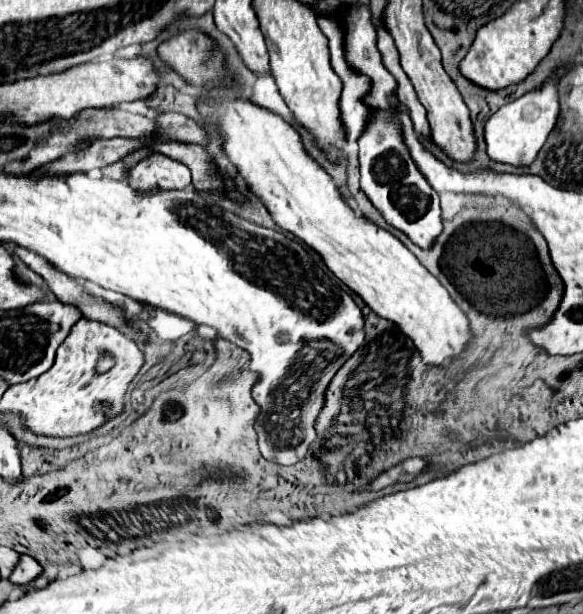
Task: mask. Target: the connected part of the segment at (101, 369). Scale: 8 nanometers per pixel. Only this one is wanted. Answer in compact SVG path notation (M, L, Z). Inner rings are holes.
M101 352L101 358L99 358L97 366L95 366L95 372L97 372L97 374L105 374L105 372L109 372L113 366L115 366L113 356L111 356L109 352Z

